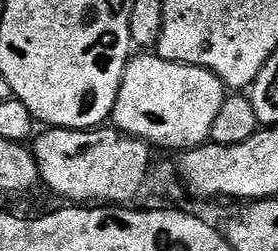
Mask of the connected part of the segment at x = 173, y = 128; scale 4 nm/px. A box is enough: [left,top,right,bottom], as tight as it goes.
[110,53,225,153]

